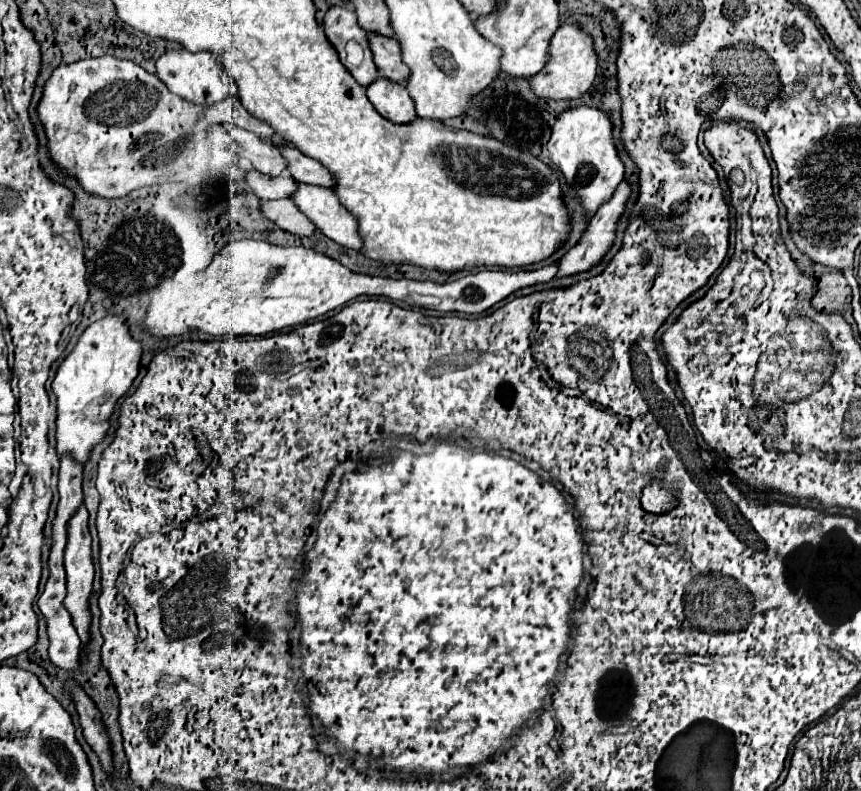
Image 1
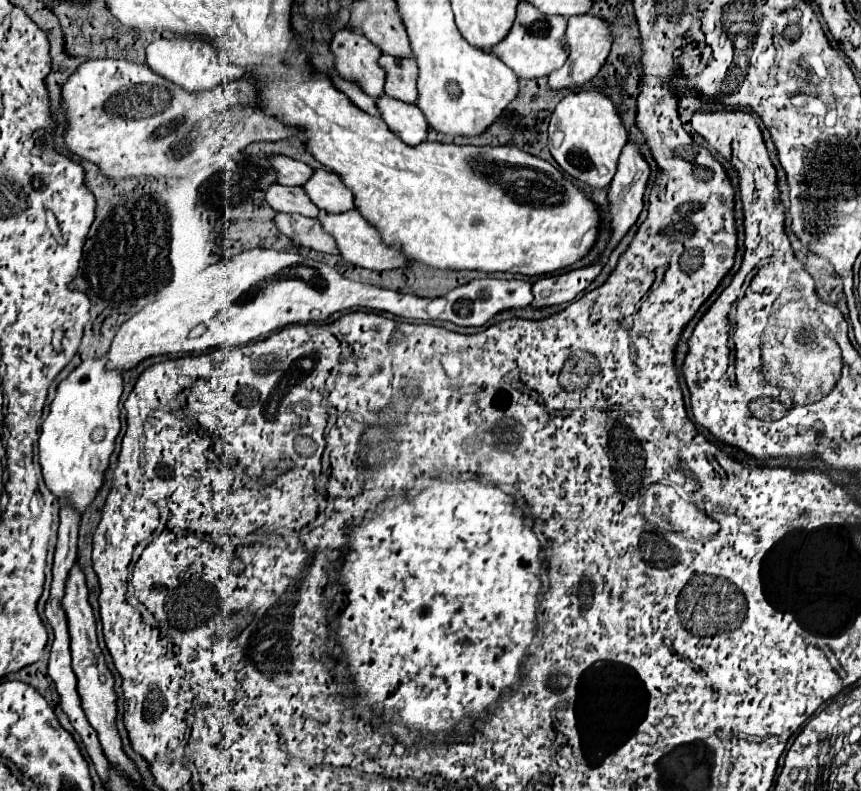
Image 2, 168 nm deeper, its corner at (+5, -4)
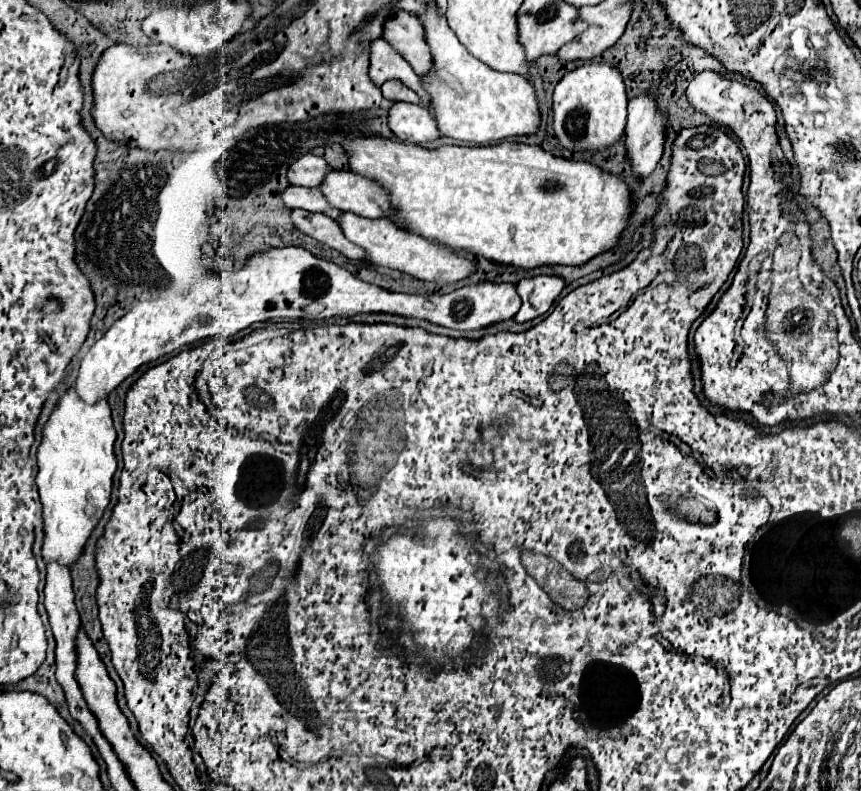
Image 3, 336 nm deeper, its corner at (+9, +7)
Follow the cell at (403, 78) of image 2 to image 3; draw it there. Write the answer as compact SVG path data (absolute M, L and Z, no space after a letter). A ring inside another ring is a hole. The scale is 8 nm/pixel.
M388 80L384 86L382 86L382 94L386 100L390 102L412 102L412 104L420 104L420 96L408 88L406 84L402 84L400 80Z

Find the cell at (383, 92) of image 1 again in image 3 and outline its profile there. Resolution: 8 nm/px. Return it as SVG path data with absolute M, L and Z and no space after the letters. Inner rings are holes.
M404 102L392 104L388 124L400 140L412 144L424 144L440 136L436 120L422 104L404 104Z

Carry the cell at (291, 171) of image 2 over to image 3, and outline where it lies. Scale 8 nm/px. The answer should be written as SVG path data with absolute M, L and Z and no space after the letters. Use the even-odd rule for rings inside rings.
M304 154L300 156L294 164L288 168L288 182L294 186L318 186L328 172L328 164L324 158L314 156L314 154Z

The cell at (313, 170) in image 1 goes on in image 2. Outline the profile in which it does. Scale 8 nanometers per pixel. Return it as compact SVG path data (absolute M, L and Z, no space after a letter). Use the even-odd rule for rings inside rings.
M316 169L312 179L304 185L312 203L326 213L344 213L354 209L354 195L336 173Z

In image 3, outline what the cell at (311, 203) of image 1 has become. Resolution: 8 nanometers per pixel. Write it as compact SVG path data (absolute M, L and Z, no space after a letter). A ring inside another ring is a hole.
M342 212L338 218L338 226L350 242L364 248L370 264L394 268L394 270L406 272L410 276L416 276L420 280L432 280L438 284L456 282L456 280L462 280L474 272L474 266L468 258L458 256L450 248L436 246L414 232L406 232L402 228L396 228L396 224L392 224L392 220L372 220L372 218L356 216L354 212Z

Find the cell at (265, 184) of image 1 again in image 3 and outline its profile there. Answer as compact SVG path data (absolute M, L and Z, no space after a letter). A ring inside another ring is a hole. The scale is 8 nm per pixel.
M288 186L280 196L284 200L284 206L288 206L288 208L302 208L302 210L308 210L308 212L324 212L334 220L340 216L340 210L330 208L318 188Z

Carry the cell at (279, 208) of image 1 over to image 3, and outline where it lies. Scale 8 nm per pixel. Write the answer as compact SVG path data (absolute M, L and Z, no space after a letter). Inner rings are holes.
M298 208L298 210L290 212L290 218L292 218L292 224L298 230L302 230L304 234L308 234L310 238L314 238L314 240L318 240L322 244L328 244L332 250L342 252L346 258L366 260L364 250L360 246L352 244L350 240L346 240L346 236L338 228L336 220L332 220L330 216L312 214L312 212L306 212L306 210Z

